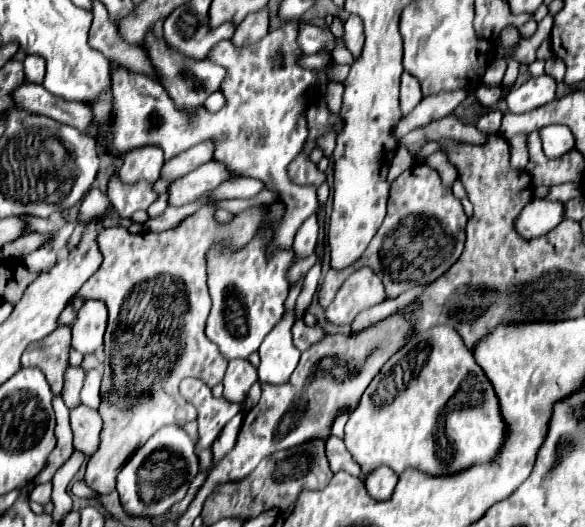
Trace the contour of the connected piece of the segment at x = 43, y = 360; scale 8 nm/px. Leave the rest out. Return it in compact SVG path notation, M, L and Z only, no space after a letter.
M60 326L48 338L34 342L22 354L22 366L38 368L46 376L52 394L58 396L64 384L64 372L68 368L68 354L70 354L70 326Z

